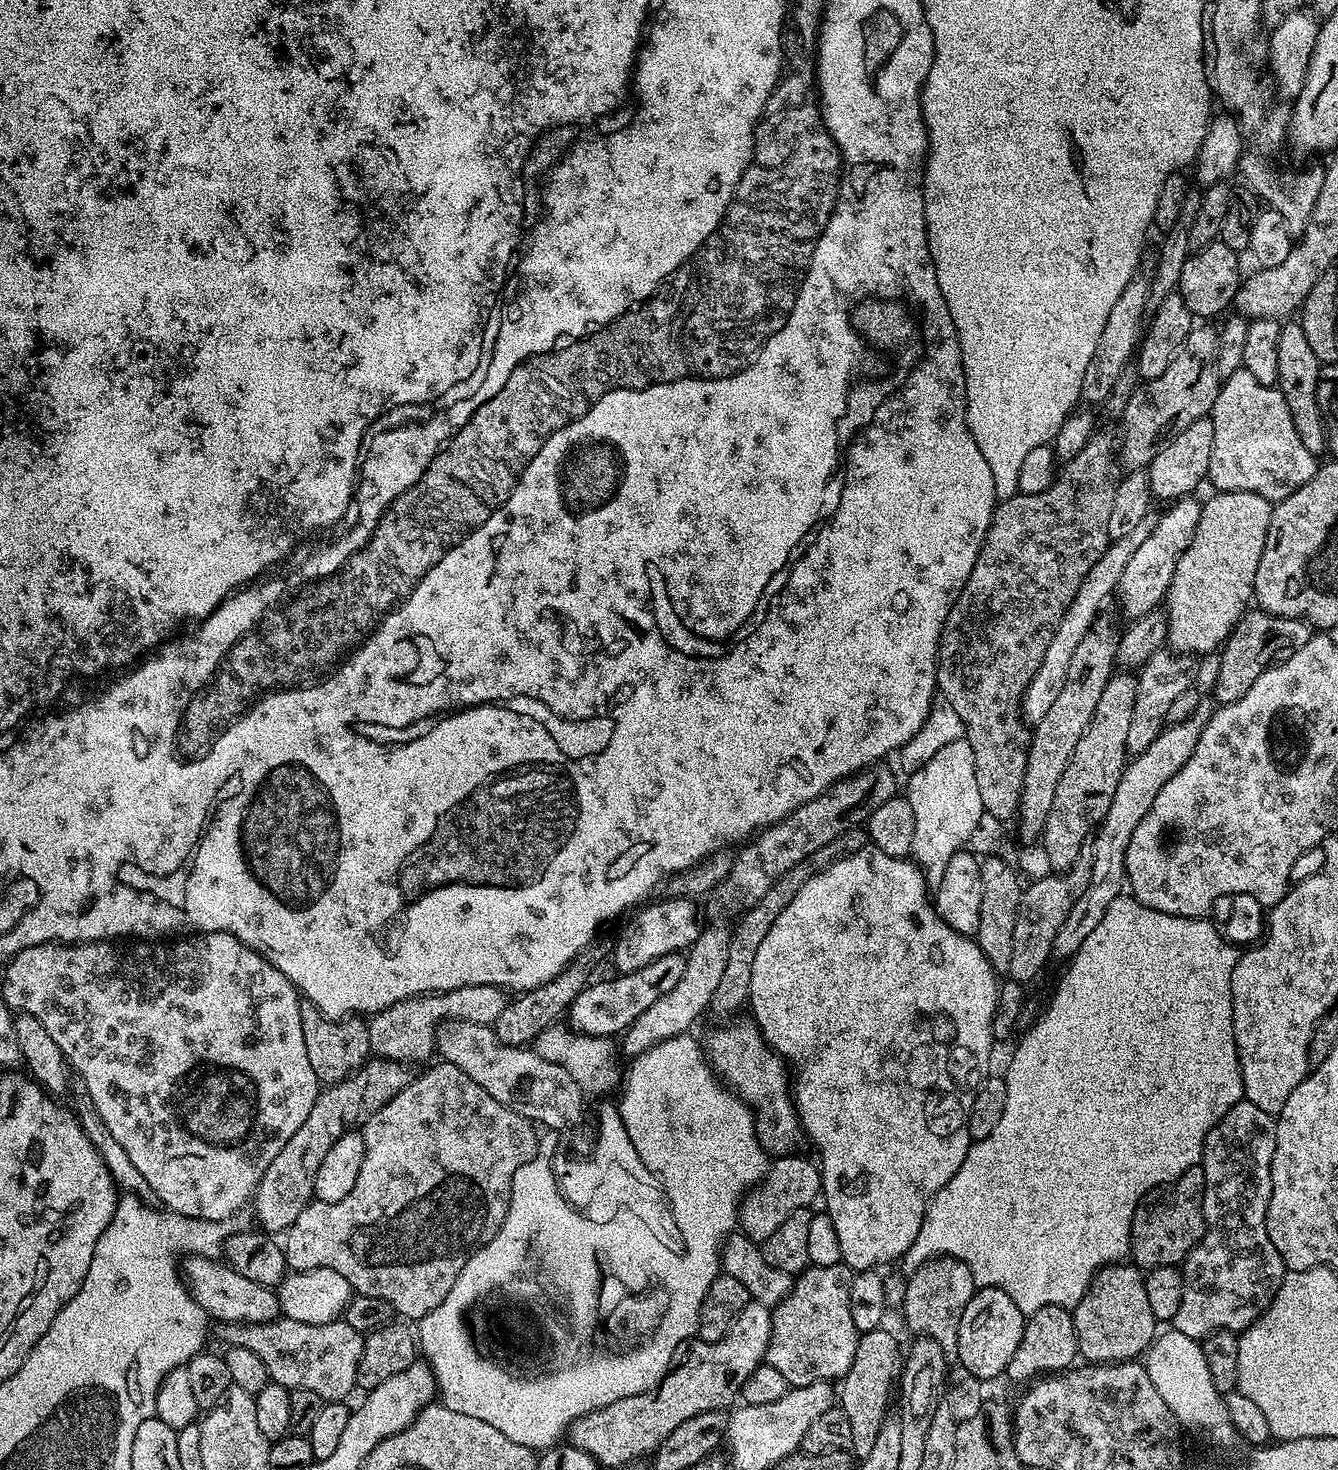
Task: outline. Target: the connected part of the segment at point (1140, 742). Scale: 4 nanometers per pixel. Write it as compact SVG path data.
M1161 650L1155 652L1149 660L1144 661L1136 676L1136 697L1134 698L1134 715L1130 717L1130 730L1126 734L1126 746L1129 753L1135 754L1146 750L1154 738L1163 732L1170 714L1170 706L1188 688L1193 687L1192 675L1196 672L1196 664L1191 655Z

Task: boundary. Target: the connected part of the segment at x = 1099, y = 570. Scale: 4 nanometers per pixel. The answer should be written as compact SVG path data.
M1152 514L1142 518L1142 522L1138 522L1138 527L1130 530L1130 534L1111 541L1106 554L1102 554L1102 558L1098 558L1098 562L1090 566L1082 586L1078 586L1078 594L1074 594L1074 602L1070 602L1066 614L1062 614L1062 622L1058 622L1058 630L1054 630L1054 638L1050 638L1050 646L1046 646L1046 654L1042 654L1042 666L1038 666L1034 678L1030 678L1030 686L1024 691L1022 715L1029 725L1042 722L1043 716L1050 711L1050 706L1054 706L1058 693L1062 690L1062 682L1066 682L1066 673L1070 671L1070 661L1074 650L1078 650L1078 642L1086 638L1086 634L1101 615L1100 607L1103 606L1104 599L1119 589L1126 562L1130 562L1132 555L1138 551L1138 546L1142 546L1142 542L1150 538L1156 521L1157 517Z

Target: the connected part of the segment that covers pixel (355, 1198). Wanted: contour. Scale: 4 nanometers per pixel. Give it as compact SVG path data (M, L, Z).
M436 1062L428 1067L423 1069L425 1072L421 1076L417 1075L412 1079L394 1099L386 1102L386 1106L382 1106L382 1110L378 1110L374 1118L364 1123L362 1135L366 1154L362 1158L362 1170L358 1174L358 1179L354 1181L354 1190L350 1190L350 1194L346 1194L342 1202L308 1204L306 1210L302 1210L298 1218L294 1218L294 1222L282 1240L285 1262L292 1272L305 1272L315 1268L335 1270L338 1274L342 1274L342 1278L346 1278L346 1282L350 1282L353 1293L386 1301L393 1313L400 1315L401 1312L405 1316L401 1317L408 1322L419 1322L423 1316L430 1314L430 1310L434 1310L434 1306L438 1306L438 1302L442 1302L442 1298L450 1294L450 1286L454 1286L458 1274L462 1274L462 1266L466 1266L472 1253L478 1248L485 1248L494 1238L494 1234L498 1234L508 1213L510 1190L514 1178L521 1175L526 1162L536 1157L538 1147L537 1125L527 1120L522 1114L502 1106L502 1102L490 1098L490 1094L486 1094L486 1090L482 1090L482 1086L474 1082L474 1078L462 1074L458 1066L447 1062Z

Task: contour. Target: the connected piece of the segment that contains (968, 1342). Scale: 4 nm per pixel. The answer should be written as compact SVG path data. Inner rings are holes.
M977 1287L970 1302L966 1302L966 1310L962 1310L962 1322L958 1326L958 1346L954 1356L960 1359L965 1368L963 1371L981 1382L989 1382L995 1376L1003 1377L1010 1358L1014 1358L1014 1350L1018 1350L1018 1342L1022 1342L1025 1319L1025 1312L1014 1306L1014 1298L1010 1298L1006 1290Z

